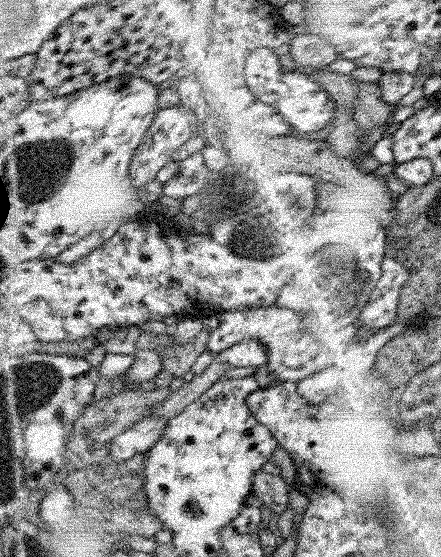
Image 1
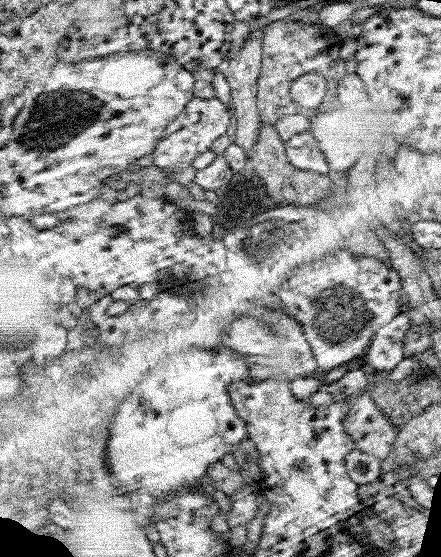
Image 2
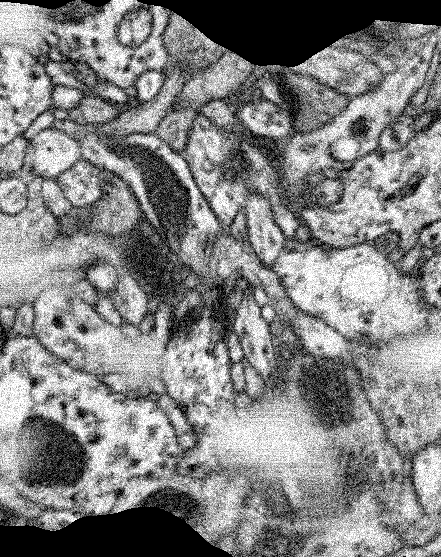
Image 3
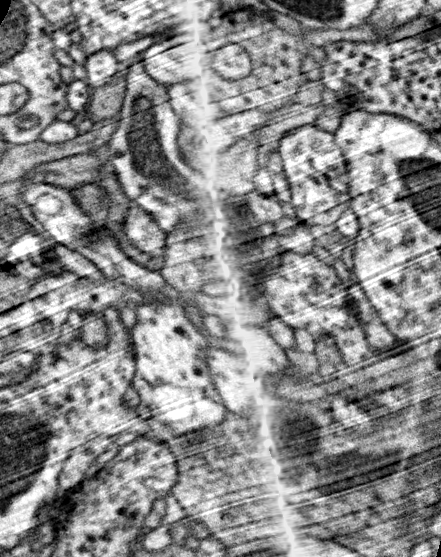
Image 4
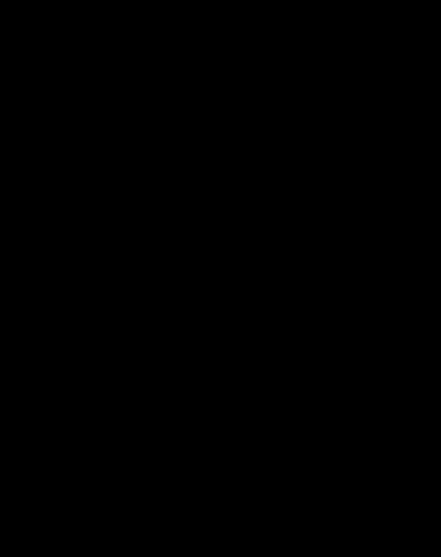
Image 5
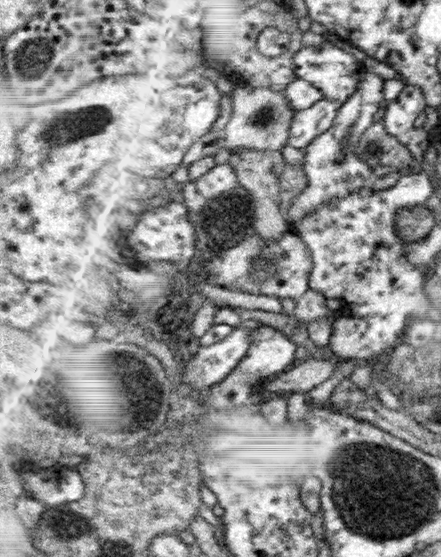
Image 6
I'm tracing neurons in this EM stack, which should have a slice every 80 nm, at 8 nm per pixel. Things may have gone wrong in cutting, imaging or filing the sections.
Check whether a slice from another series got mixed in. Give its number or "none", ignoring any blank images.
none

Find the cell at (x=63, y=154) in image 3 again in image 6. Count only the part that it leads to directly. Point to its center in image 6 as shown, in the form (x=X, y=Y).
(x=338, y=73)

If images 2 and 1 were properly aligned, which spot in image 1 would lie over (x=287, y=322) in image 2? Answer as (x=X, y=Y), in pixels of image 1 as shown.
(x=292, y=320)

